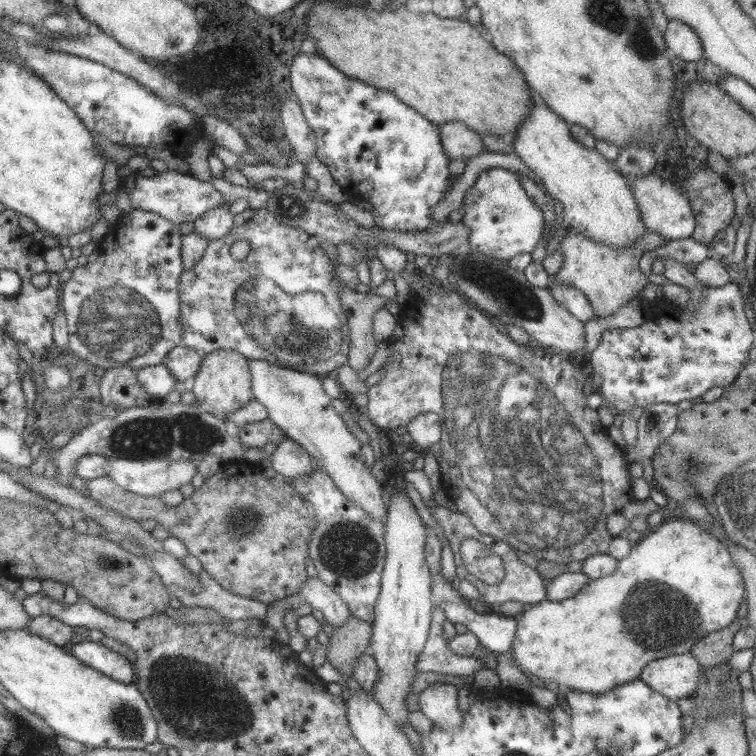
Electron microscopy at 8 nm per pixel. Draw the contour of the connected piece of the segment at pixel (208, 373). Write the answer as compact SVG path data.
M219 348L204 354L191 388L191 392L195 396L194 404L207 404L211 407L208 414L214 414L214 416L224 419L229 412L234 412L253 400L251 373L247 367L247 360L245 355L237 353L231 348Z

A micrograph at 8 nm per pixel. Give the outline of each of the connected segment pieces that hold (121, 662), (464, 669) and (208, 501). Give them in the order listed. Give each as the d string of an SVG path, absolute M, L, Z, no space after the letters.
M87 638L83 642L73 644L70 653L83 664L99 670L101 674L113 680L123 682L123 684L133 683L135 671L132 662L103 646L100 642Z
M432 607L430 614L430 630L423 650L417 656L415 670L417 672L435 672L435 674L451 674L454 676L477 677L483 662L475 656L461 656L449 652L447 642L441 635L441 626L445 616L439 608Z
M245 460L224 462L219 471L206 478L199 488L188 498L183 498L177 506L167 506L158 496L143 497L127 492L107 475L87 479L86 484L87 494L100 505L119 511L136 521L154 519L170 534L161 541L164 551L178 560L187 554L195 556L200 562L202 574L209 574L227 592L262 603L273 602L295 595L308 577L305 572L309 560L307 544L316 523L315 510L295 492L290 480L279 473L266 478L257 464L250 464Z

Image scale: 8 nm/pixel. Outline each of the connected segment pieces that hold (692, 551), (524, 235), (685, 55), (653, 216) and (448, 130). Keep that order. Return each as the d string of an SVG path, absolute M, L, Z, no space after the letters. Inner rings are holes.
M679 514L669 516L649 534L645 536L643 534L642 539L633 544L630 554L617 559L615 570L611 574L601 576L597 580L589 580L577 594L573 594L569 598L560 601L545 599L525 607L517 616L515 637L513 637L511 643L514 662L521 671L529 672L531 676L537 676L539 680L549 680L555 682L555 684L567 686L568 689L579 690L579 692L603 694L607 690L613 690L615 686L621 686L625 682L631 682L633 678L639 676L641 668L648 662L674 654L689 652L692 645L699 641L699 639L710 632L725 628L736 618L735 612L739 610L739 604L741 604L741 599L745 594L745 587L739 569L735 566L734 562L731 562L731 558L729 558L727 552L729 550L722 543L719 543L714 537L711 537L710 533L701 526L698 526L695 521L687 520Z
M493 167L479 172L473 185L465 191L461 205L464 213L459 221L469 229L465 247L492 260L509 260L519 253L531 254L541 240L543 212L525 192L517 175L508 169Z
M667 20L664 30L664 43L677 59L696 62L703 57L703 46L697 34L681 20Z
M652 172L643 174L643 176L631 176L629 180L631 193L633 193L637 209L639 209L639 216L646 229L657 232L657 234L669 241L691 236L691 232L695 228L695 219L693 219L691 206L684 193L676 189L671 181L663 180Z
M443 122L439 127L439 140L443 152L450 158L467 162L471 156L483 152L481 136L467 128L462 122Z

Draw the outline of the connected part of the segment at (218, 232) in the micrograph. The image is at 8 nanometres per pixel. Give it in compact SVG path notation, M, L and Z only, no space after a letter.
M227 204L215 206L194 220L193 231L209 241L220 239L230 231L233 218Z

